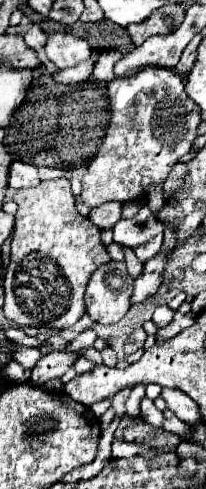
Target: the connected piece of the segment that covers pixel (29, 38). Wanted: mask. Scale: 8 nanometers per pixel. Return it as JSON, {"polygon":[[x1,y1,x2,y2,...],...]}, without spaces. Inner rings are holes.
{"polygon":[[33,24,31,30,25,34,25,44,37,48,37,58,41,60,41,64,47,64,49,62,47,56,45,56,45,50,43,50,45,44,47,44,47,34,37,24]]}

